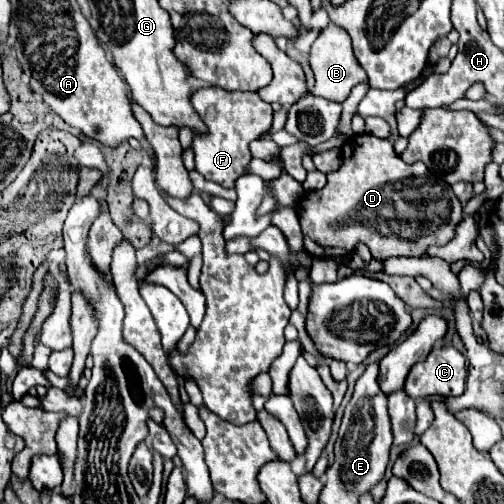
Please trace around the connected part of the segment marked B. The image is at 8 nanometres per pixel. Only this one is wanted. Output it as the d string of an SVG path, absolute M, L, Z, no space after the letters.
M330 24L320 32L320 36L316 38L316 42L310 48L310 58L308 60L310 60L310 68L314 72L314 80L316 80L314 90L312 90L312 94L316 94L316 96L322 96L326 100L342 104L356 84L360 84L360 82L368 84L366 72L360 68L360 64L356 62L356 58L352 54L350 38L340 26Z

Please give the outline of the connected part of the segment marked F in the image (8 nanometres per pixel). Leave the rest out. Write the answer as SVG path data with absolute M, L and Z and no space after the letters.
M200 88L192 94L192 106L200 114L208 132L194 136L196 170L224 188L234 188L236 180L248 174L252 154L248 144L272 126L272 106L256 92L230 92L224 88Z

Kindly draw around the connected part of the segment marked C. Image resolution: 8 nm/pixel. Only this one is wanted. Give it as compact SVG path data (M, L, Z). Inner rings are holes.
M436 346L426 360L418 362L408 378L404 390L414 400L444 394L460 396L466 388L466 358L454 346Z

